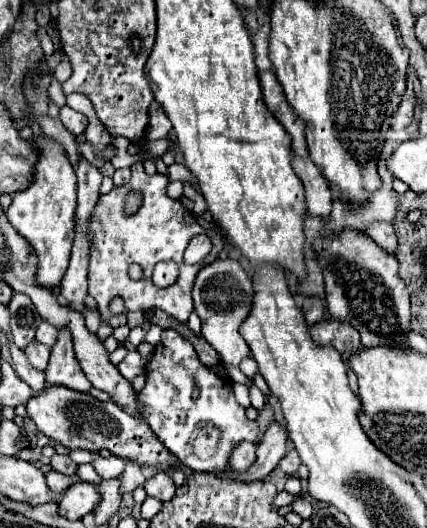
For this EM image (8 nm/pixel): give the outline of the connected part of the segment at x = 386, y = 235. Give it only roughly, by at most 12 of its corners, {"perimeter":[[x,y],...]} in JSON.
{"perimeter":[[375,221],[365,233],[387,253],[395,253],[397,235],[391,225]]}

